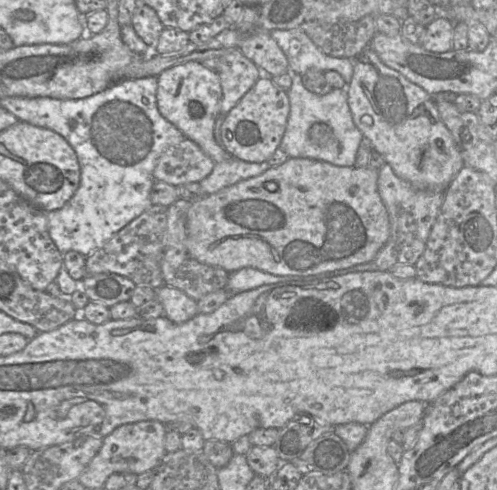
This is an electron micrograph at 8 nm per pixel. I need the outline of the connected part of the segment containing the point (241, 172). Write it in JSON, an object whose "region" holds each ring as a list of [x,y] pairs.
{"region":[[[231,157],[226,161],[216,162],[212,172],[199,183],[204,194],[208,195],[239,181],[261,175],[271,167],[268,161],[247,162]]]}

